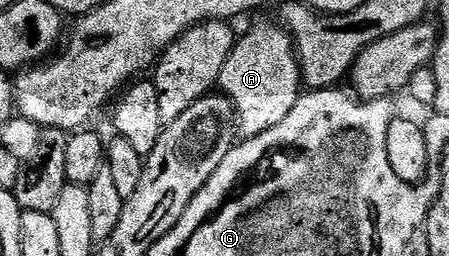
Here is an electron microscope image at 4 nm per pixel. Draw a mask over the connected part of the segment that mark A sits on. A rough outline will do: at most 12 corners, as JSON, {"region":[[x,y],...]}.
{"region":[[243,34],[218,89],[239,132],[278,127],[302,96],[292,35]]}

